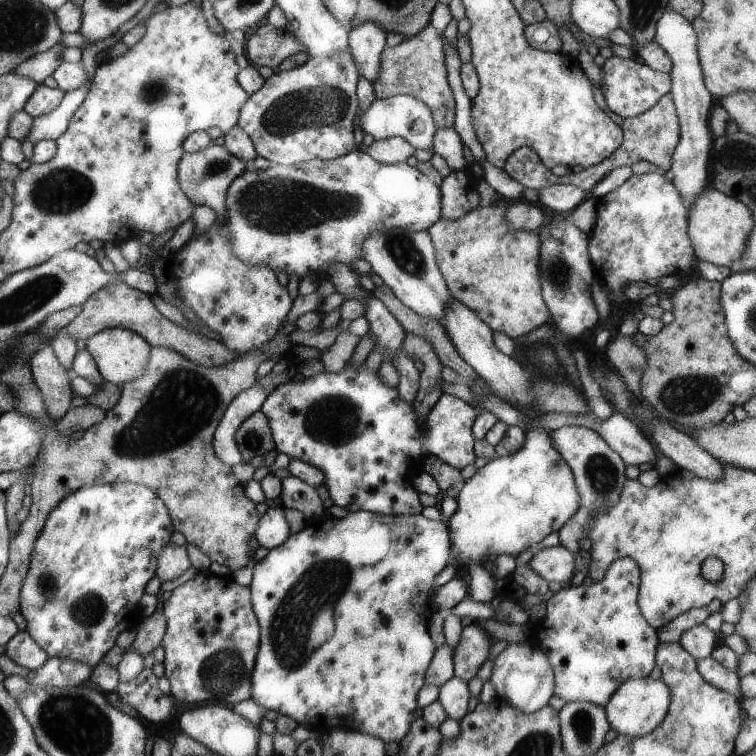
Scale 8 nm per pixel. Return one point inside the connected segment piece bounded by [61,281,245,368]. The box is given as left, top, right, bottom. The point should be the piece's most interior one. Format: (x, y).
(116, 305)

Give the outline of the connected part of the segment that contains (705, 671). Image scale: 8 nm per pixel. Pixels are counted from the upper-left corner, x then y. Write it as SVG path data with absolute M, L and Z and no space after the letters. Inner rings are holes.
M710 656L697 660L700 674L711 686L732 694L735 698L743 698L740 691L740 677L737 673L725 668Z

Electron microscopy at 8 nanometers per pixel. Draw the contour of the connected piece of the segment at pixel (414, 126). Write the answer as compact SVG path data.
M395 95L384 99L376 98L358 119L359 128L364 133L371 134L374 139L399 137L406 140L414 149L432 150L432 136L436 128L431 109L416 98L405 95Z

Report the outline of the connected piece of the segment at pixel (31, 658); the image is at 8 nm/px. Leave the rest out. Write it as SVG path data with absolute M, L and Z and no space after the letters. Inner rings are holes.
M17 631L3 646L3 655L20 667L31 670L41 666L47 653L25 631Z

